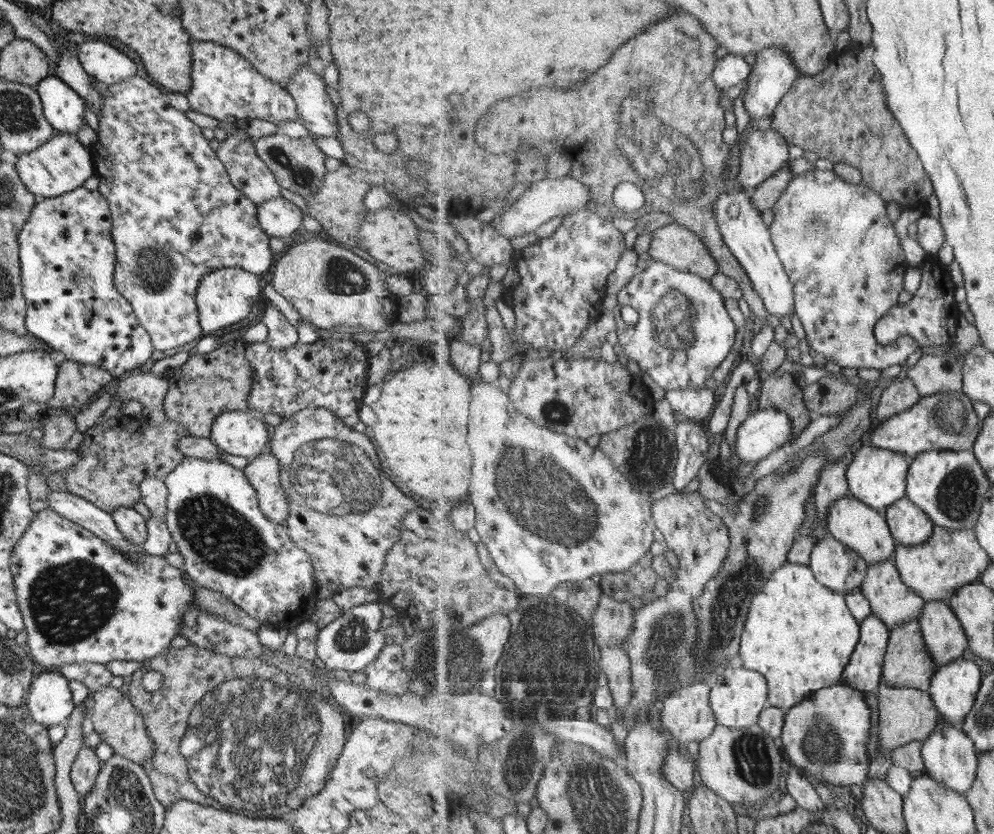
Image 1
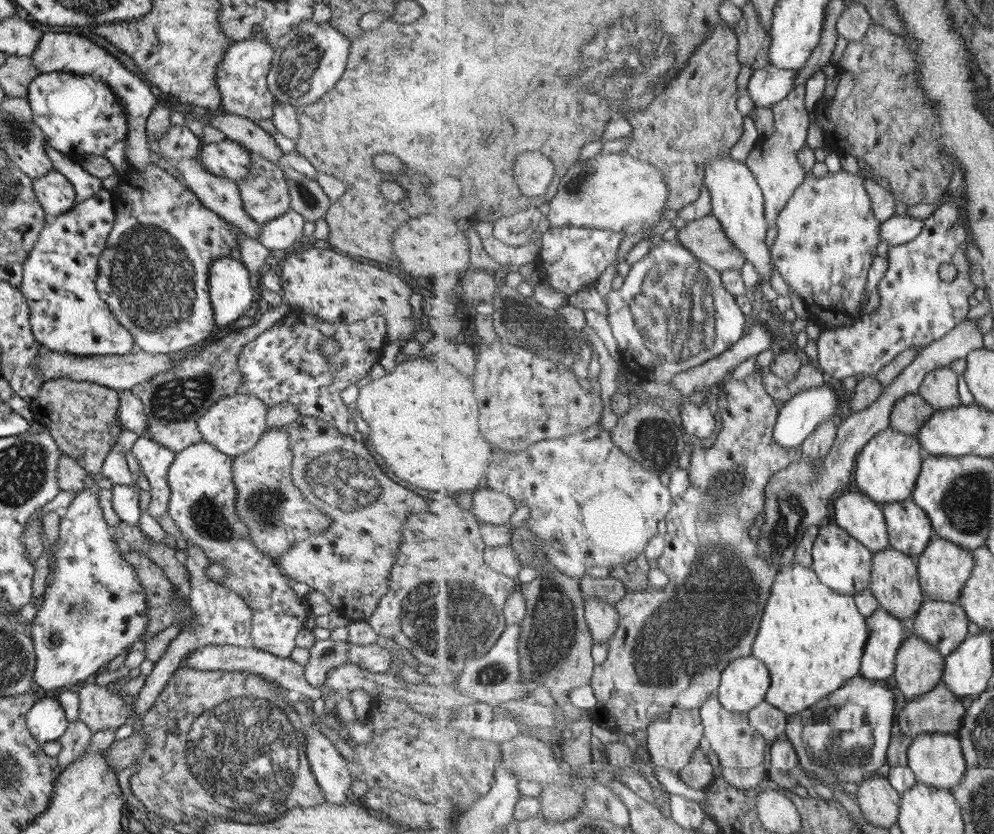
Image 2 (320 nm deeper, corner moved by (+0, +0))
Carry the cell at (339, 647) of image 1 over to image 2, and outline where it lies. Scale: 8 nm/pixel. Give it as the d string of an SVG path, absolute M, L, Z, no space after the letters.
M315 641L308 648L309 659L304 666L305 680L311 686L327 684L326 676L336 667L347 663L347 641Z

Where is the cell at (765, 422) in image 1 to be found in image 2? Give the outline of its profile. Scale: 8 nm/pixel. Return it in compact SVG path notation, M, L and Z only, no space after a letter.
M821 386L799 391L780 408L774 439L784 447L801 447L817 427L827 421L833 421L843 410L843 400L831 386Z

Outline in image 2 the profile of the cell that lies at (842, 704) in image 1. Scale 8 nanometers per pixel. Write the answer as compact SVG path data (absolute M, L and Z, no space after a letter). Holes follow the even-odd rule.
M859 674L848 680L837 696L826 696L816 706L789 715L785 738L793 743L809 775L822 779L830 787L838 787L845 781L859 785L879 776L877 770L888 764L895 710L897 702L893 690L884 681ZM841 696L845 696L845 700L841 700Z

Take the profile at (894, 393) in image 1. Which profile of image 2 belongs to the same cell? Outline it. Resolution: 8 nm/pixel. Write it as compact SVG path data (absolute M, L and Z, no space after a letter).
M919 394L899 400L891 412L891 429L908 435L917 435L929 423L936 410Z

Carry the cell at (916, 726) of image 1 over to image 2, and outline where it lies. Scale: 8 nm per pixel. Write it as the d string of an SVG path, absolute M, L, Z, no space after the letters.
M942 680L935 690L918 696L913 701L908 700L908 703L903 707L898 716L898 726L901 732L906 735L917 738L924 733L952 733L957 732L964 723L964 716L967 711L968 701L963 700L957 693L951 692L946 682Z

